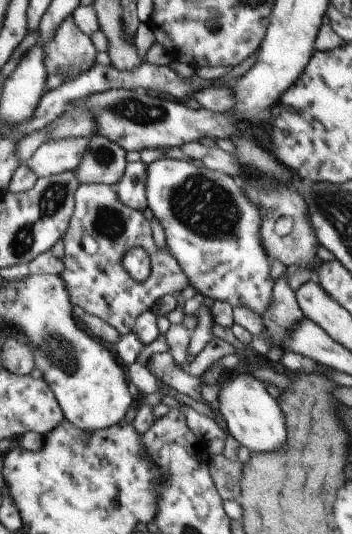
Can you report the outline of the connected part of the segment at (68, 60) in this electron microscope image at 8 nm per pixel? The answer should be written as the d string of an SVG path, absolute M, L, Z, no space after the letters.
M66 17L62 25L56 27L56 35L44 47L48 73L64 73L66 81L78 79L97 64L98 53L92 39L78 25L74 25L72 17Z

